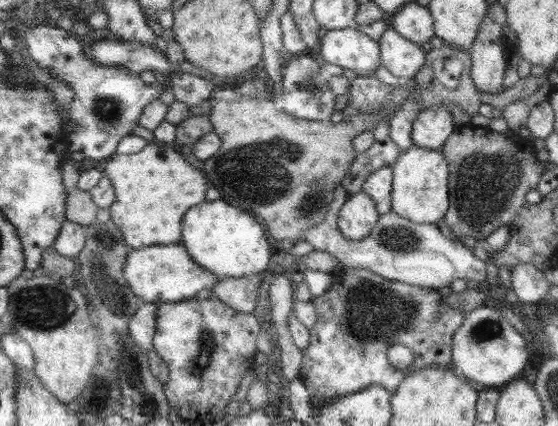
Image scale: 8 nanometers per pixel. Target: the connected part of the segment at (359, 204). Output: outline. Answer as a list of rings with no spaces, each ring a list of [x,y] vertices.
[[[360,190],[349,194],[347,200],[342,203],[337,224],[346,238],[358,240],[368,236],[378,218],[380,213],[376,210],[376,202]]]

